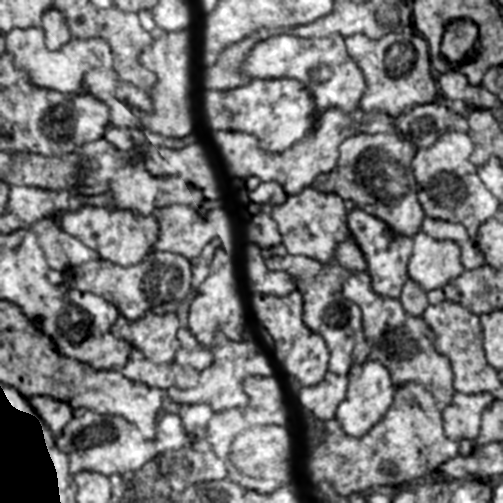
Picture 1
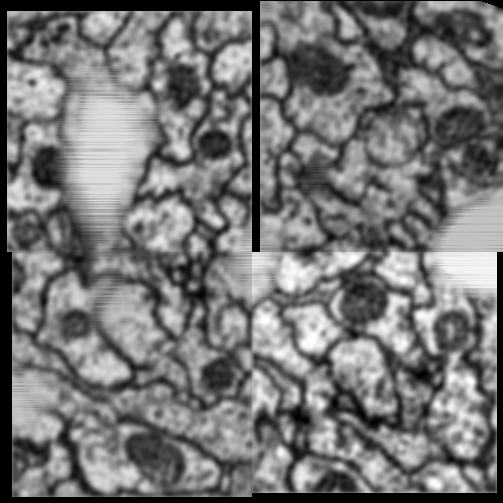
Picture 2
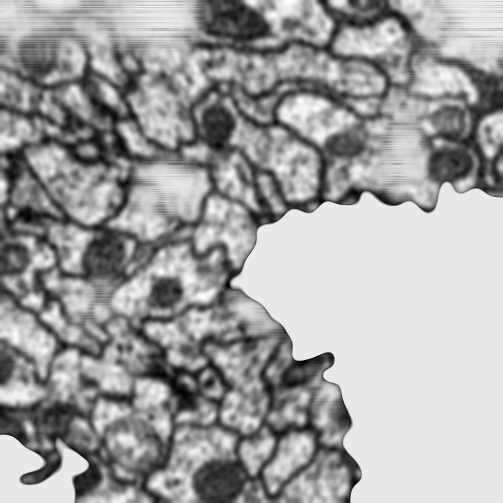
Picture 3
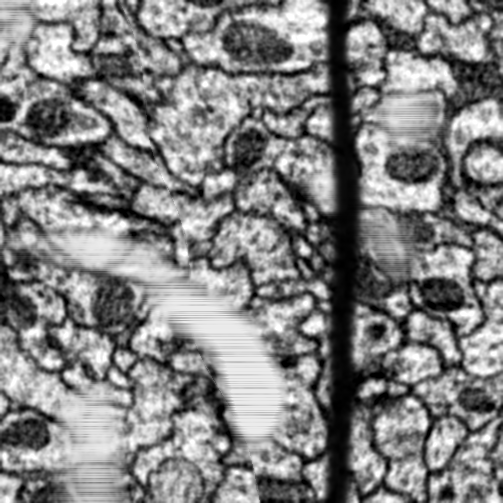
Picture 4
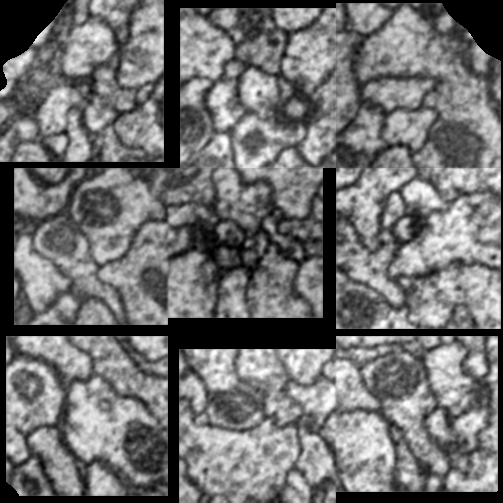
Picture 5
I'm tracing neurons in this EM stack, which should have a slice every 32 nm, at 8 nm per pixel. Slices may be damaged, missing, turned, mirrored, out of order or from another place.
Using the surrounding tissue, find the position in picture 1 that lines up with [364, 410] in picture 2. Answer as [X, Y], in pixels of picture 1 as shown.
[90, 204]

